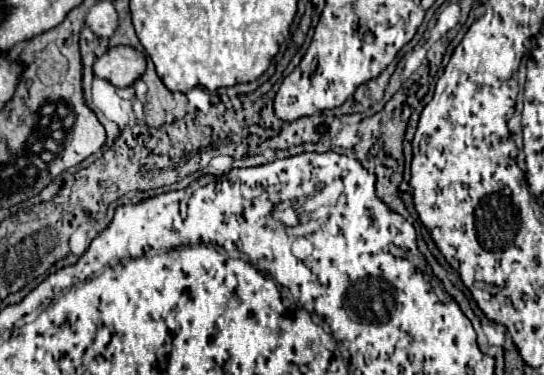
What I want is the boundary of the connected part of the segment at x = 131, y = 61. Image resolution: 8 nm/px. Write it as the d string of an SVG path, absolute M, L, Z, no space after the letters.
M115 45L95 59L93 71L97 77L113 83L115 87L129 87L145 73L145 63L145 53L127 45Z

